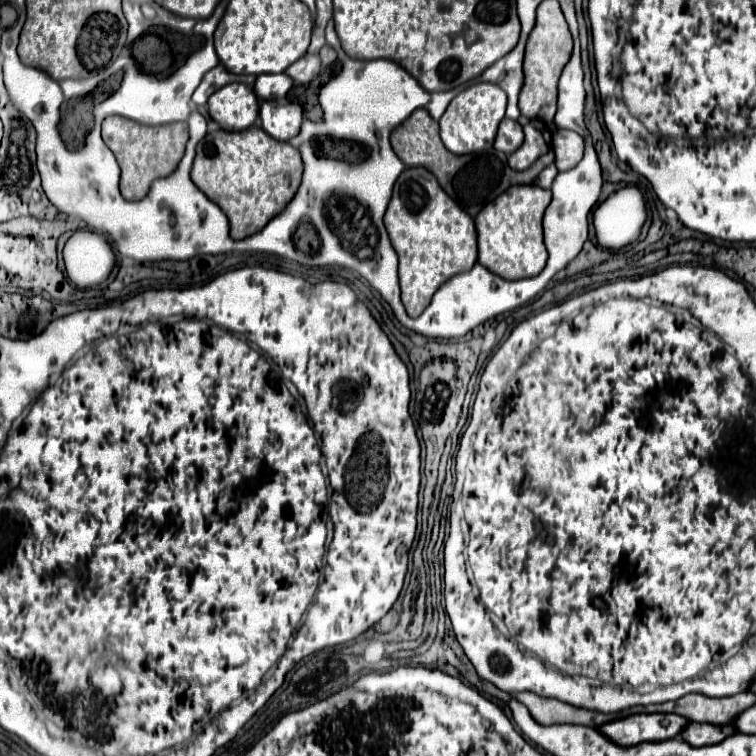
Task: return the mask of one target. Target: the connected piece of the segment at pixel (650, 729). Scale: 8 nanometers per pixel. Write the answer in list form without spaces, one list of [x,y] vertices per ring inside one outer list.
[[[630,715],[600,727],[600,731],[618,745],[638,745],[644,741],[666,741],[678,737],[690,721],[680,715]]]

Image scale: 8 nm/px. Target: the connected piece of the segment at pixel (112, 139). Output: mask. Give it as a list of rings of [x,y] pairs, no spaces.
[[[110,115],[102,123],[102,139],[110,147],[110,151],[116,155],[116,161],[122,169],[122,177],[120,177],[122,197],[126,201],[138,201],[148,193],[150,183],[154,179],[168,177],[180,163],[186,141],[188,141],[188,123],[182,121],[182,123],[150,127],[120,115]]]

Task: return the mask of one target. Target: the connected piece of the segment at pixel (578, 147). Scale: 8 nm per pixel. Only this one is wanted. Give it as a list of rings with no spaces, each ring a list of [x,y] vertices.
[[[556,129],[552,133],[552,147],[556,153],[558,171],[568,171],[568,169],[576,167],[584,153],[582,137],[568,129]]]

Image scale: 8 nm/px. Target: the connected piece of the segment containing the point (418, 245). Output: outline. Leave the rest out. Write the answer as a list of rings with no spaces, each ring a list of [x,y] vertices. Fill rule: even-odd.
[[[424,167],[404,169],[394,185],[394,195],[388,203],[384,223],[388,221],[388,235],[400,259],[400,289],[402,303],[410,317],[422,315],[430,305],[436,289],[450,277],[470,271],[476,263],[476,229],[474,221],[446,191],[438,179]]]

